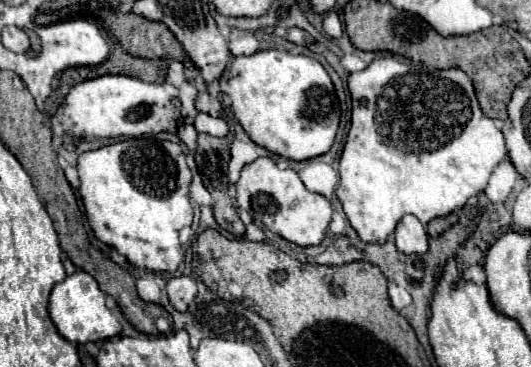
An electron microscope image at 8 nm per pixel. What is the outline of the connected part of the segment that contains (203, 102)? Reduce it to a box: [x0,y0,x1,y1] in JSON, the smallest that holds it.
[195,93,221,115]

